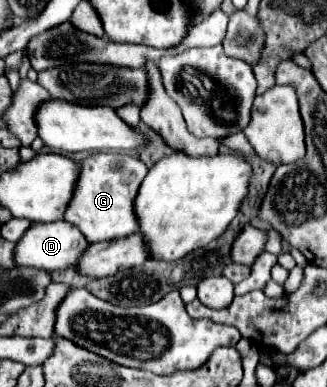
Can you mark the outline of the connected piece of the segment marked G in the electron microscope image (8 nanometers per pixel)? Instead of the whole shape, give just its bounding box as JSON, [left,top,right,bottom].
[65,153,147,243]

